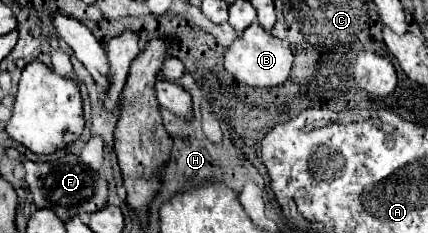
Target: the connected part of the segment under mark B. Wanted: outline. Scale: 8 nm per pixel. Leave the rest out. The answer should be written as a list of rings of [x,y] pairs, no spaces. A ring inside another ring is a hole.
[[[253,22],[245,32],[233,40],[233,44],[225,50],[225,70],[235,76],[239,82],[245,82],[253,88],[271,88],[283,84],[289,78],[293,64],[293,54],[283,40],[271,36],[261,28],[261,24]]]

